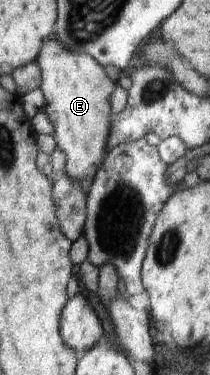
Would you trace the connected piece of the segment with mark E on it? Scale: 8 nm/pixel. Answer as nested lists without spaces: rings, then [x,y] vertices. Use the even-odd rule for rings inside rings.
[[[48,40],[36,59],[41,71],[40,89],[44,94],[44,111],[55,129],[57,148],[65,155],[64,173],[88,190],[94,173],[108,153],[111,137],[112,110],[110,95],[117,82],[113,82],[104,68],[90,55],[66,51],[58,40]]]

